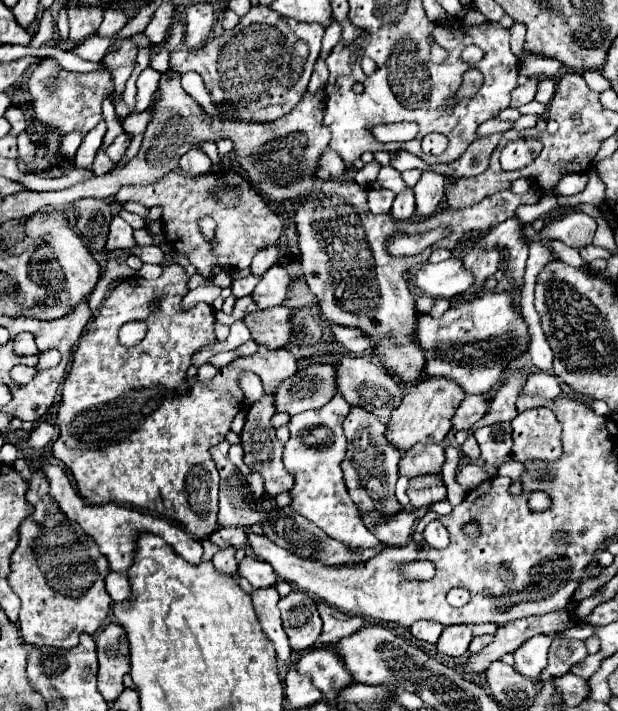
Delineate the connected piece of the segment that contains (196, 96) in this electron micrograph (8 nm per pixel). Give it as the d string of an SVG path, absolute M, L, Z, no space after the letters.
M185 72L185 74L181 74L181 86L183 86L183 90L185 90L209 116L221 116L219 110L215 108L215 104L211 104L211 98L209 98L209 94L207 94L207 90L205 90L203 80L201 80L199 74L195 74L195 72Z

